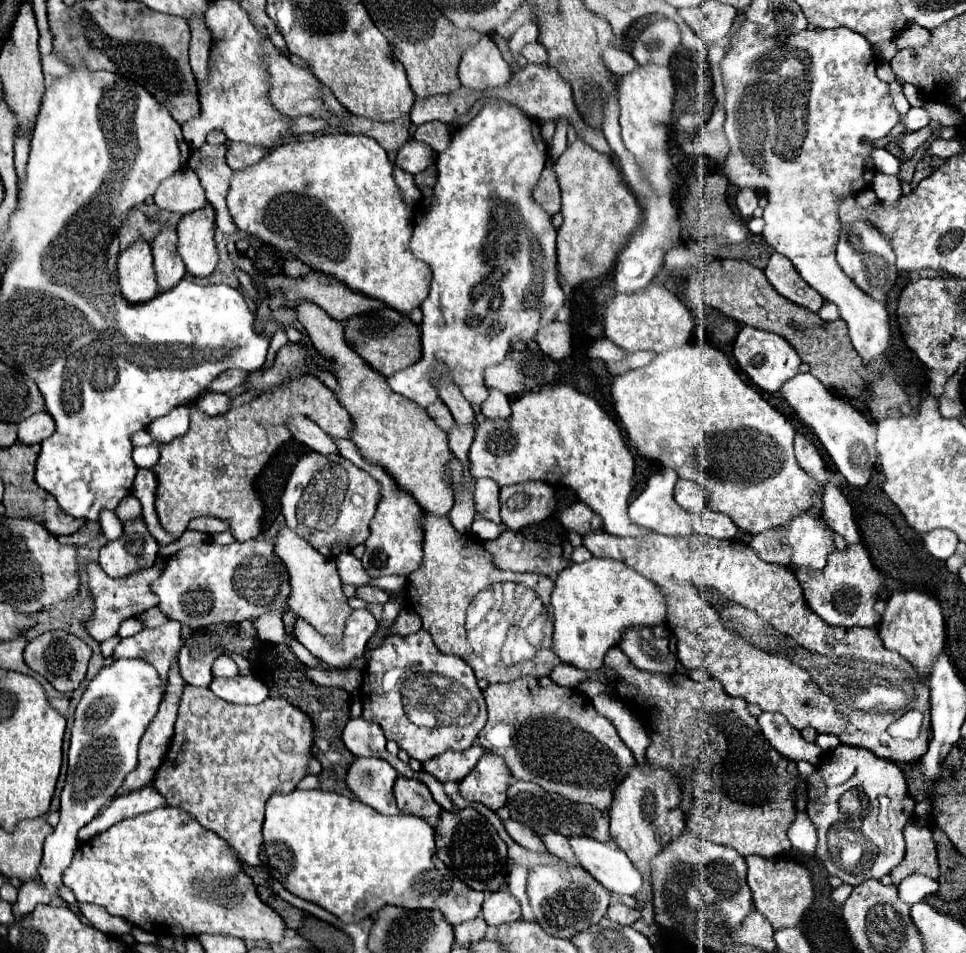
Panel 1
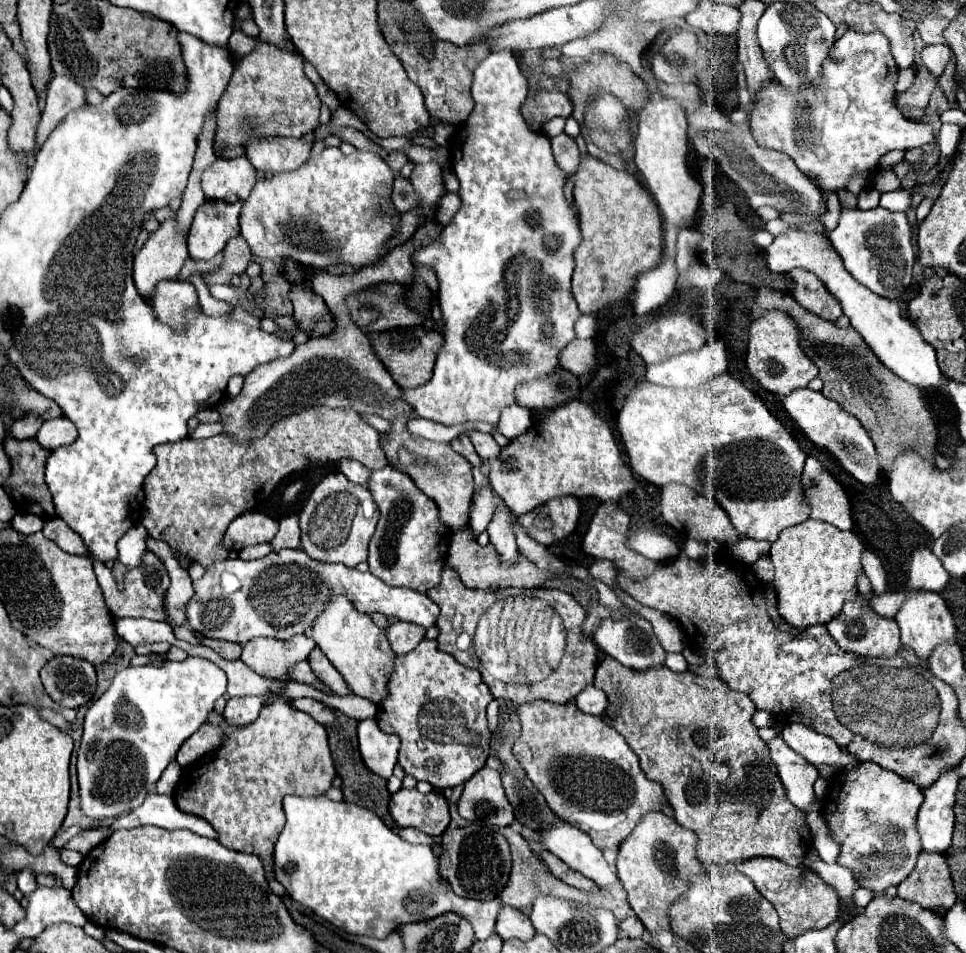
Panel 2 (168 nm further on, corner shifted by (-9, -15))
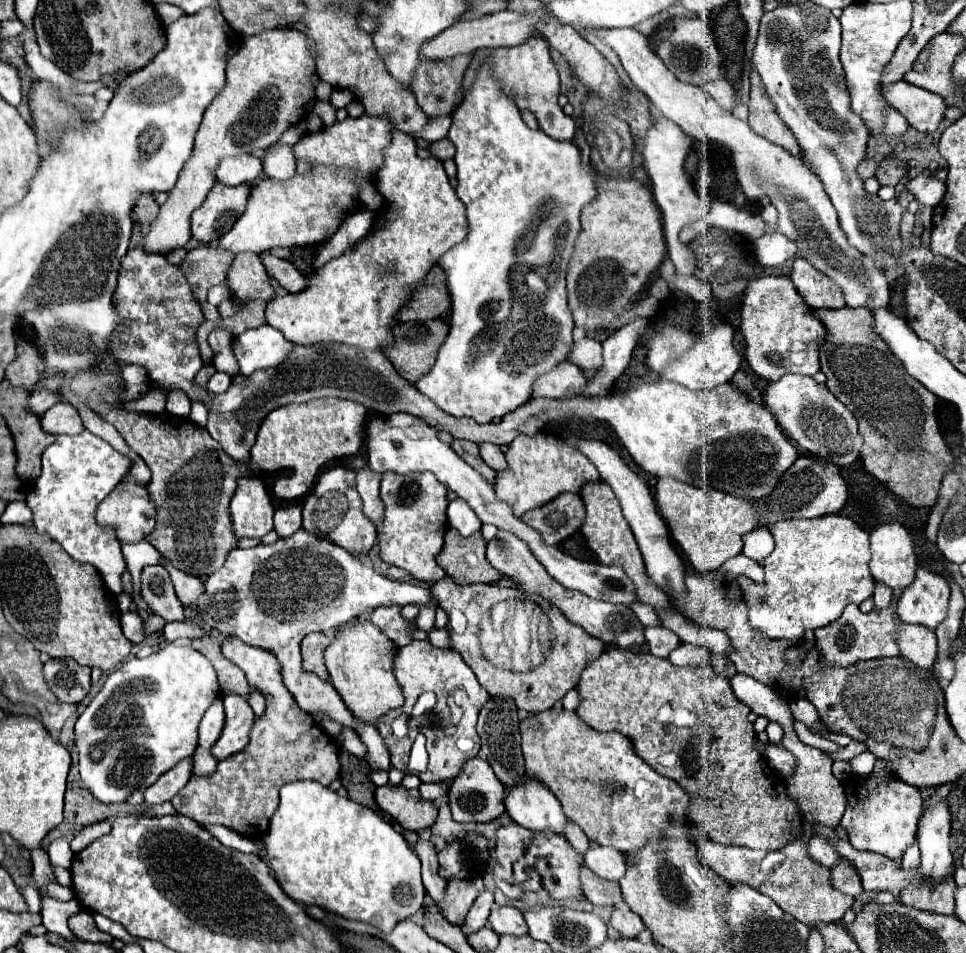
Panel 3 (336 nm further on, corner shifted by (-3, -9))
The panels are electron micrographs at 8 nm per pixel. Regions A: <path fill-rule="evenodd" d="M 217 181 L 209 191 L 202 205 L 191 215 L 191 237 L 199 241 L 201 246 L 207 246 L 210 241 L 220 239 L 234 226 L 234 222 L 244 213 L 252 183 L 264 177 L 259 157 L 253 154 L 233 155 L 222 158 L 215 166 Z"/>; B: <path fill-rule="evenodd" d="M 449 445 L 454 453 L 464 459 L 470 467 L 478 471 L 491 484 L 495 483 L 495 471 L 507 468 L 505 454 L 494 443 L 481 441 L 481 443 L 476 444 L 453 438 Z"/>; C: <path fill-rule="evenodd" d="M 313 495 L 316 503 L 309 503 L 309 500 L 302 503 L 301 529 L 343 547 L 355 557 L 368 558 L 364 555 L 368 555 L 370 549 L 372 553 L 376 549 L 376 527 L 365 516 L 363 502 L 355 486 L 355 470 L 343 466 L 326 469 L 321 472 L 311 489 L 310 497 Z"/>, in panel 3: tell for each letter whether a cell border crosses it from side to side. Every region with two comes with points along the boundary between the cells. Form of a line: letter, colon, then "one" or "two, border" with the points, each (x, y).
A: two, border (217, 182), (229, 186), (243, 183), (251, 184)
B: two, border (477, 443), (481, 458), (495, 470)
C: one

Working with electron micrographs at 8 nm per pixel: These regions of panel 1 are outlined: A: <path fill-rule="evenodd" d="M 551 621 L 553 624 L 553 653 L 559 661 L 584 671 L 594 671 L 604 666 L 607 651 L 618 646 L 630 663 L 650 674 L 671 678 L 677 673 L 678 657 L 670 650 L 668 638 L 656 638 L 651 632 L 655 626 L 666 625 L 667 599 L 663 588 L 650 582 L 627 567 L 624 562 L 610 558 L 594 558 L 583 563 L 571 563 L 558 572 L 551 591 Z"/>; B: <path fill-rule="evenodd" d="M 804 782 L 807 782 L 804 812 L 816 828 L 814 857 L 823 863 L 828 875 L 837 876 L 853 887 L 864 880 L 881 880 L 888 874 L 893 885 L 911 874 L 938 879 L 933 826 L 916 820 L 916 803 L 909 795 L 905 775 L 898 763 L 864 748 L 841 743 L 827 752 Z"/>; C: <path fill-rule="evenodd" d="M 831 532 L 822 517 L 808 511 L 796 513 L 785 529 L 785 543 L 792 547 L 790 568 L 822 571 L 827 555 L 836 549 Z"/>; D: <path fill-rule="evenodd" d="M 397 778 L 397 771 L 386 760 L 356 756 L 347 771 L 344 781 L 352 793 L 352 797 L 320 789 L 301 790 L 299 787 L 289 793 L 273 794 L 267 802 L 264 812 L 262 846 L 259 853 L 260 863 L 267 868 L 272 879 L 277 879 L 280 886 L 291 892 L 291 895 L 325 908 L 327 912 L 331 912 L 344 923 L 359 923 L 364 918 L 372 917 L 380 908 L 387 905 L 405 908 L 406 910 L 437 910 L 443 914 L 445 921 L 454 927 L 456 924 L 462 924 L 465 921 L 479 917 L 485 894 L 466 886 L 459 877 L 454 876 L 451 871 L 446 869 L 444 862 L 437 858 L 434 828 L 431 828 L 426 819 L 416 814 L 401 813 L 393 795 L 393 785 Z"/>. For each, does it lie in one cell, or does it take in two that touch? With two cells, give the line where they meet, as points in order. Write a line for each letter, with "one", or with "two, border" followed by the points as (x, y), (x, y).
A: two, border (651, 628), (647, 626), (629, 628), (618, 641), (618, 645)
B: two, border (914, 816), (901, 830), (905, 844), (904, 855), (890, 873)
C: one
D: two, border (352, 797), (367, 803), (380, 813), (400, 813)

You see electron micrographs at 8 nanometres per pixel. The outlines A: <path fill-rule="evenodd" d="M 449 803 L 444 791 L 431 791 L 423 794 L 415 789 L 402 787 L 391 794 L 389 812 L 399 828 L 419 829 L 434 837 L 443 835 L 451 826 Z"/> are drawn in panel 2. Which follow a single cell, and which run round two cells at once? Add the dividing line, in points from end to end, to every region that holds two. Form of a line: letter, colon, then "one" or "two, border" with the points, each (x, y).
A: one

